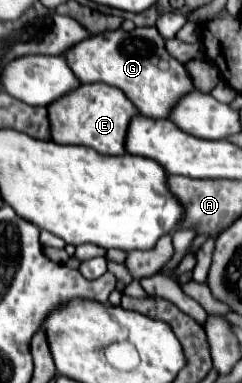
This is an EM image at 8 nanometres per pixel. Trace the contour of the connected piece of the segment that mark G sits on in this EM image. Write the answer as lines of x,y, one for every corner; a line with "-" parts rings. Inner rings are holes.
135,27
133,31
115,29
91,35
63,53
63,59
81,83
101,81
113,85
125,93
139,113
153,119
167,119
181,95
195,91
185,65
167,53
165,39
155,27

